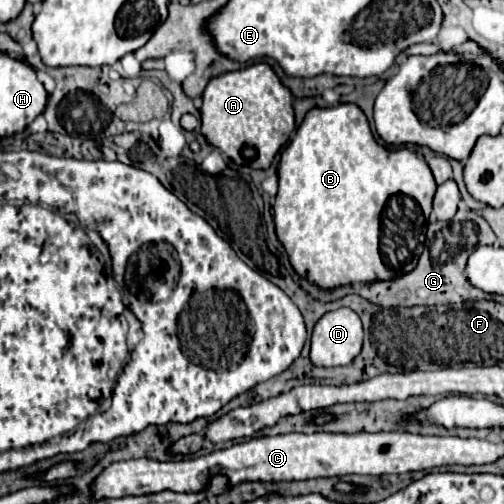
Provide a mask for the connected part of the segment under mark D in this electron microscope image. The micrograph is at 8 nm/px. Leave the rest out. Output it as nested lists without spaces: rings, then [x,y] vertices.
[[[350,308],[326,312],[312,330],[310,360],[314,366],[350,364],[362,350],[362,322]]]

